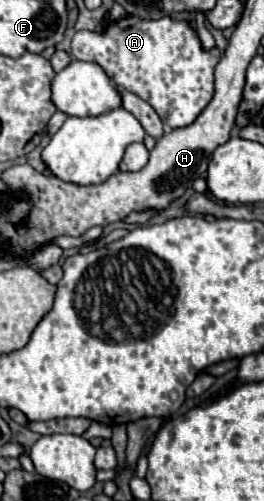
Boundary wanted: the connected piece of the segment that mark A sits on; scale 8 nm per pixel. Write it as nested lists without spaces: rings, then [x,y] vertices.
[[[134,16],[110,24],[100,34],[88,30],[76,32],[72,38],[72,56],[98,64],[116,86],[146,100],[164,126],[172,130],[190,126],[208,106],[214,94],[214,68],[220,60],[216,48],[210,52],[202,50],[190,24],[172,18],[140,20]]]

